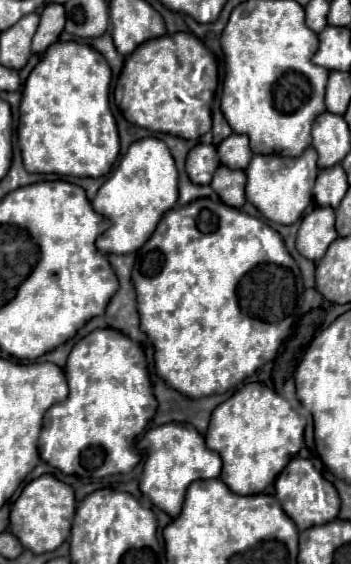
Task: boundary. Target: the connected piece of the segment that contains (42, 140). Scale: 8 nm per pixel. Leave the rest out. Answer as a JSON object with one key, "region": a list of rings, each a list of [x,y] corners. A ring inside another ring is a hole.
{"region":[[[56,42],[30,72],[20,102],[18,146],[24,168],[38,174],[100,178],[118,158],[120,142],[110,110],[110,66],[88,44]]]}

